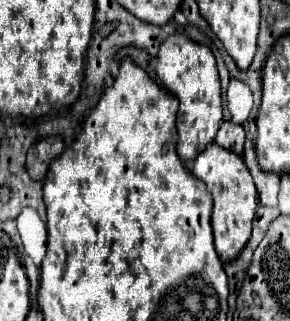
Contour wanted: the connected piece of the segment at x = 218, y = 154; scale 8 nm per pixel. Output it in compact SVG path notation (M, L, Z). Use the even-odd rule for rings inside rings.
M211 142L193 164L193 174L203 180L213 196L213 234L215 234L215 250L223 262L239 256L247 240L251 238L251 222L257 210L257 190L245 162L239 154L227 152L225 148Z

